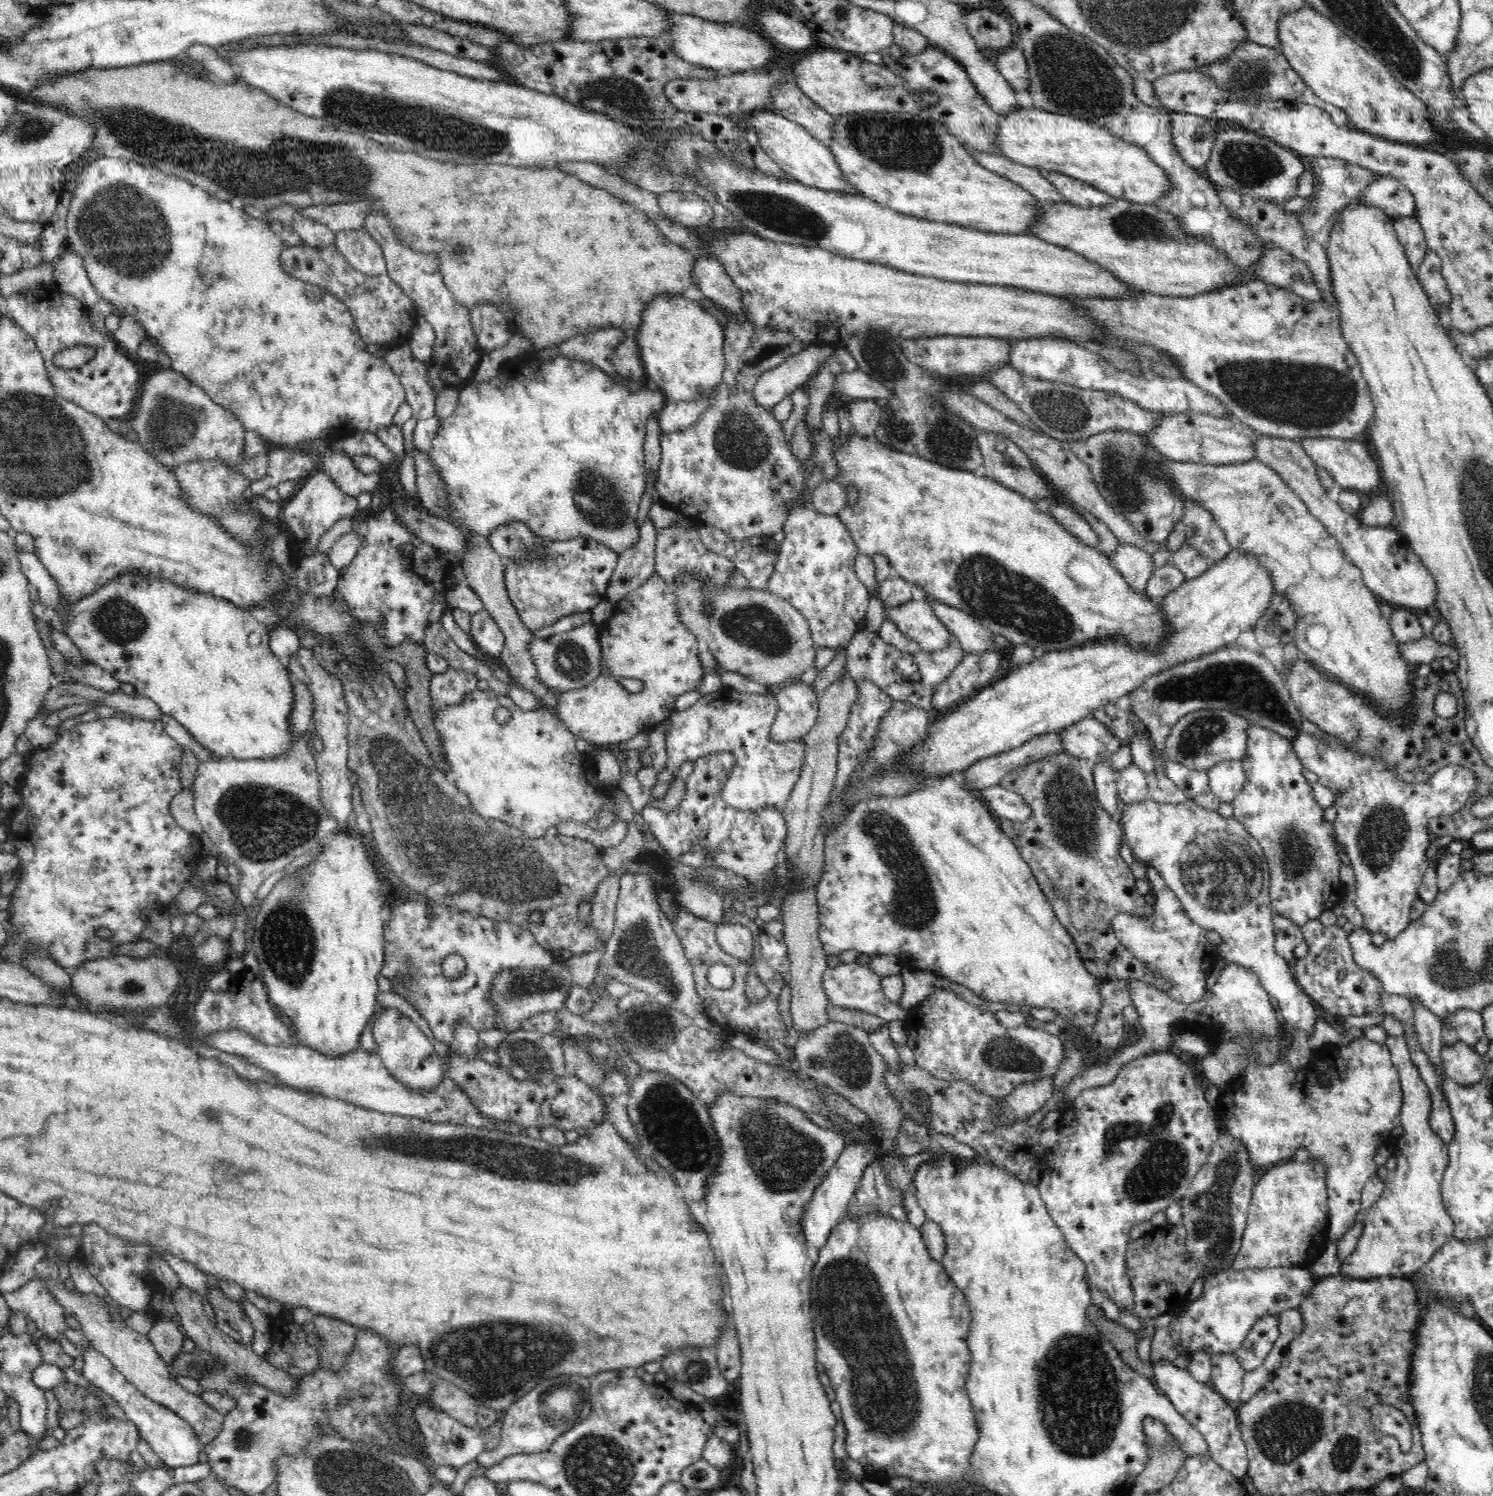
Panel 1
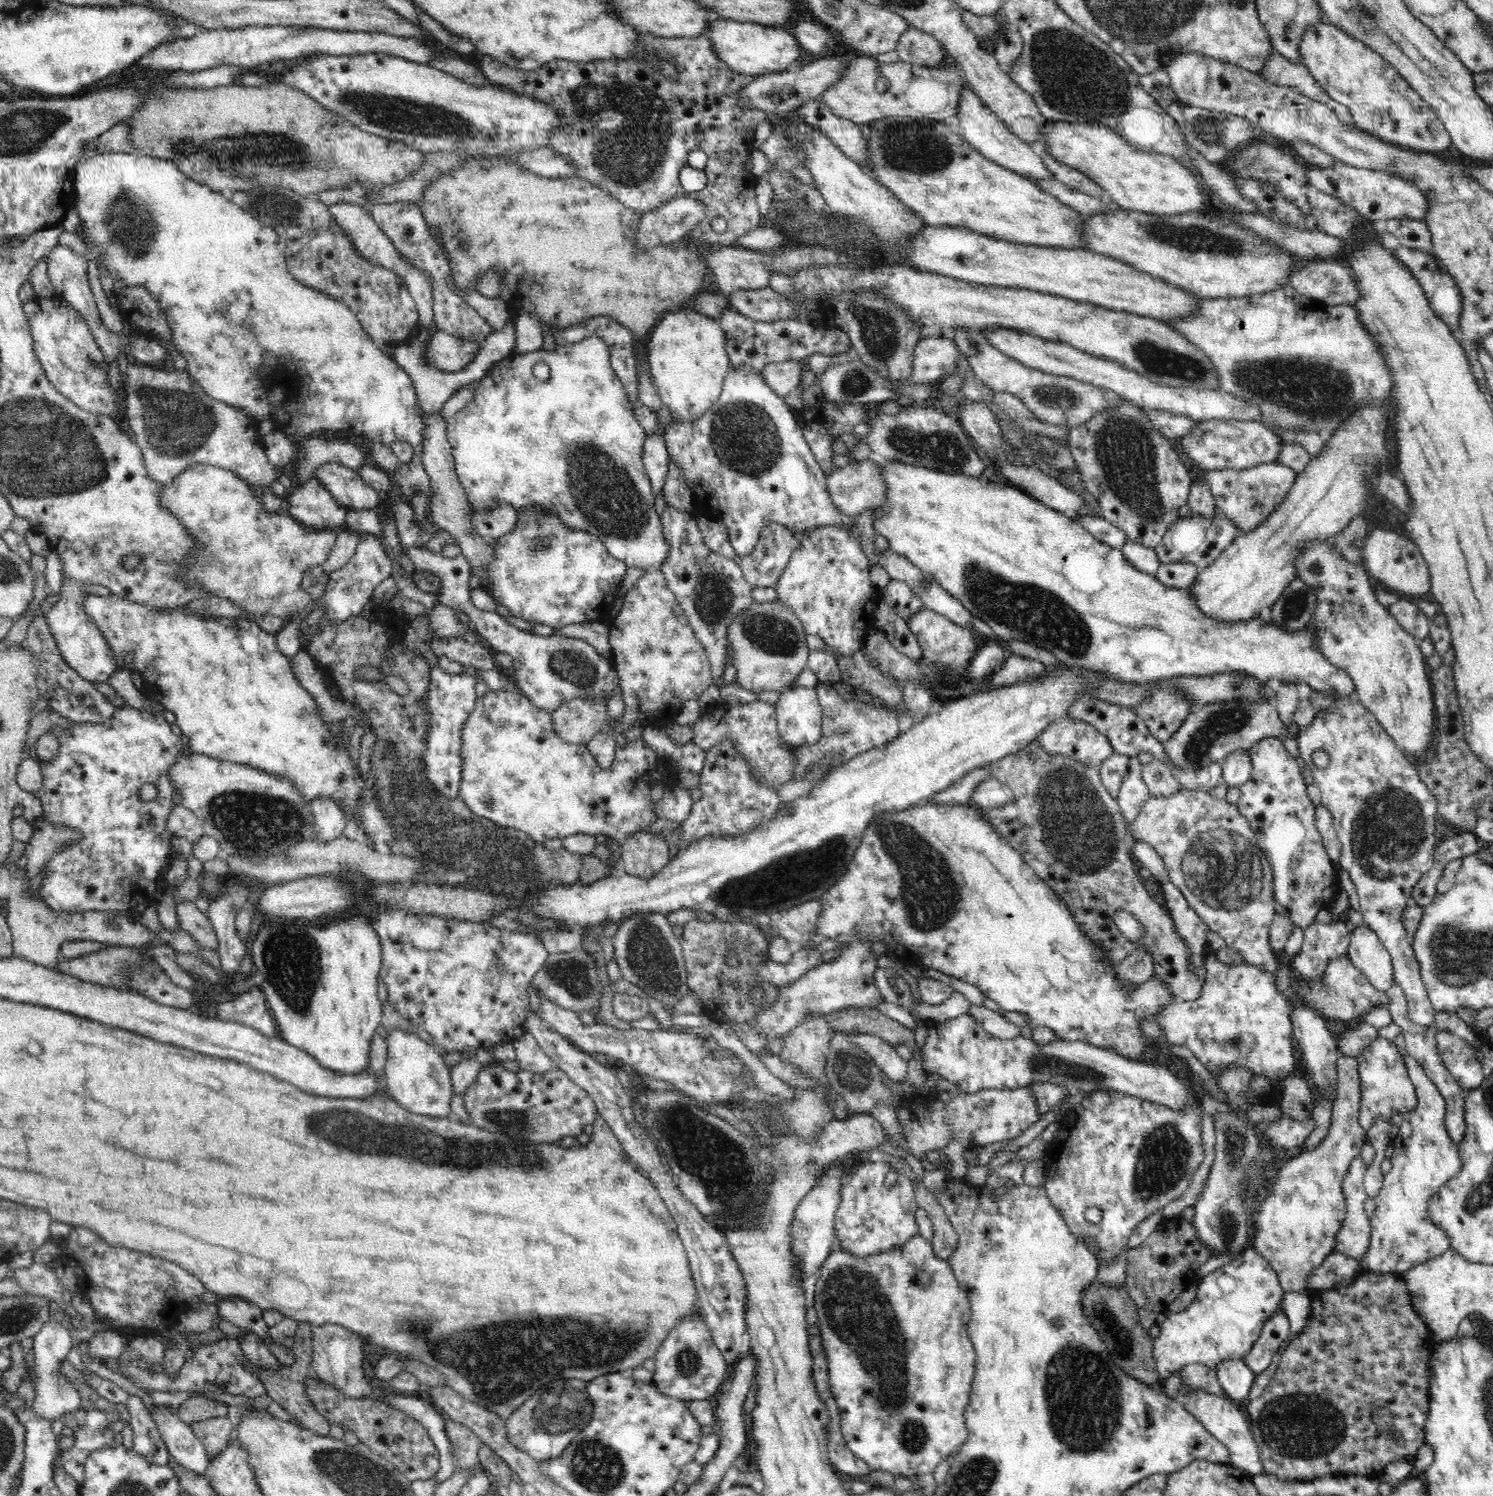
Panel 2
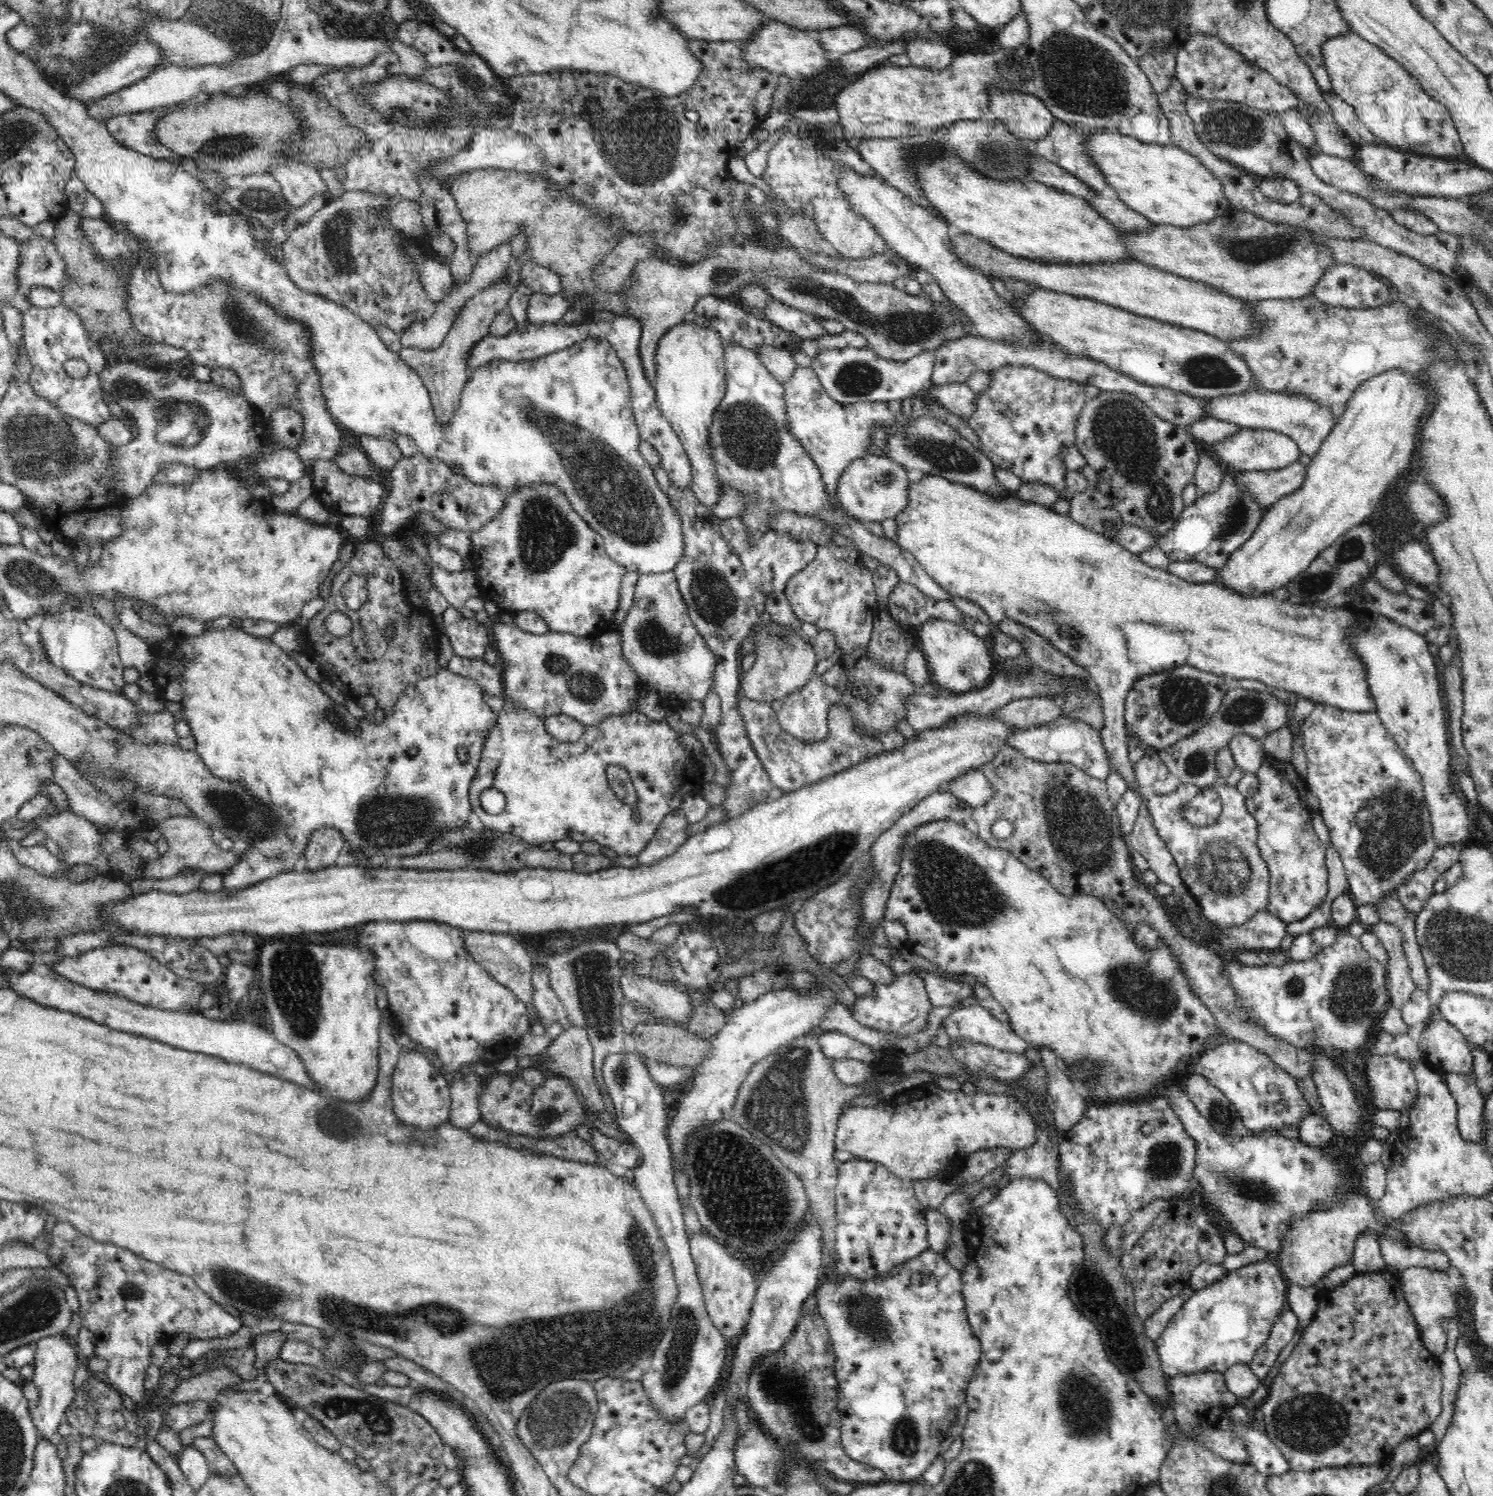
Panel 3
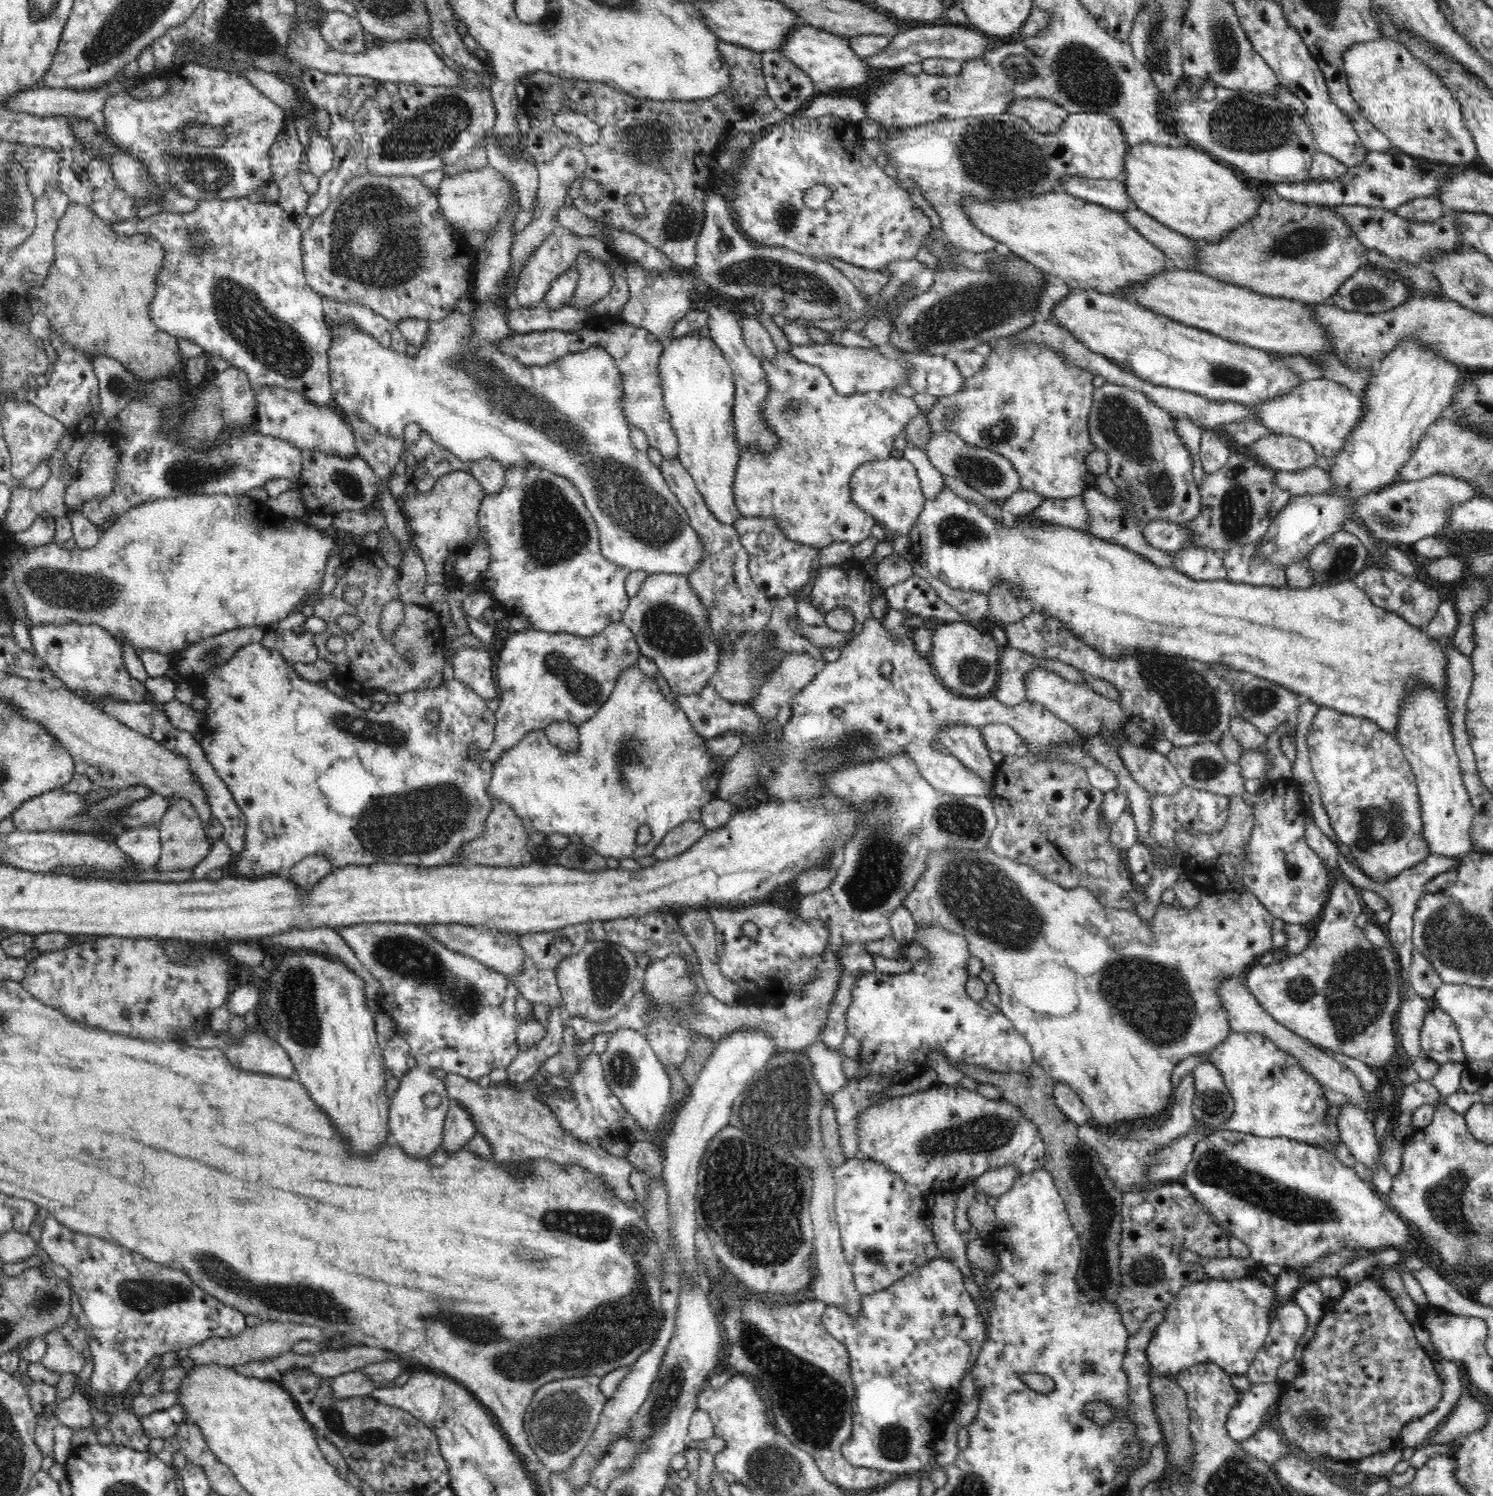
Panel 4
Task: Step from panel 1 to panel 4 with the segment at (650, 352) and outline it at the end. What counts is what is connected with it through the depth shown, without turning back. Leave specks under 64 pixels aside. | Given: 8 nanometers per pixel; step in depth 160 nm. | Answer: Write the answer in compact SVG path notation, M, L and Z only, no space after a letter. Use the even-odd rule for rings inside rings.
M687 334L674 336L664 345L659 358L659 375L664 394L664 405L679 443L678 458L692 476L714 516L726 526L732 526L736 519L742 517L737 511L732 488L734 478L736 478L736 468L741 458L738 443L736 443L734 415L732 415L734 400L736 400L733 368L720 348L712 341L712 337L696 337Z

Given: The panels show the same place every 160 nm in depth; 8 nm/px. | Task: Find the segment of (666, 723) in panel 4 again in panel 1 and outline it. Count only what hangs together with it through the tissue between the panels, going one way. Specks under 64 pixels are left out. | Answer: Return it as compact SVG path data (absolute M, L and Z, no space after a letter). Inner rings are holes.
M477 688L464 696L458 704L442 707L439 711L432 710L435 729L451 766L451 780L460 791L470 797L473 810L483 818L491 820L492 823L505 822L519 828L530 838L540 838L549 828L557 828L561 822L576 821L578 824L586 824L588 820L594 820L598 812L604 810L603 804L607 803L605 808L613 813L613 795L618 786L600 784L591 756L576 749L577 738L552 710L542 707L522 710L508 695L496 694L490 688ZM500 706L511 712L510 720L503 725L494 719L494 710Z

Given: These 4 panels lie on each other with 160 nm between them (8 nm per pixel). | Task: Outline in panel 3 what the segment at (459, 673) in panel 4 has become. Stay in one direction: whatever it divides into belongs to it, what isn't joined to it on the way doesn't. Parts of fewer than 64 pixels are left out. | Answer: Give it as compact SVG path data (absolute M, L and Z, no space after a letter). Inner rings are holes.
M452 656L447 669L453 674L472 678L490 696L502 696L504 685L498 670L484 660L470 660L461 656Z

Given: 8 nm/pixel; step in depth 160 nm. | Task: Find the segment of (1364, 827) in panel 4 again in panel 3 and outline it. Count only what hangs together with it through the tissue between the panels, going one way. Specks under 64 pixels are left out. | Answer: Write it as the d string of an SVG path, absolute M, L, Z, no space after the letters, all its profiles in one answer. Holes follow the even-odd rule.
M1316 703L1312 714L1301 724L1300 729L1308 763L1306 776L1307 788L1312 794L1318 797L1318 811L1322 815L1323 821L1329 830L1332 846L1340 853L1343 860L1345 873L1349 880L1348 893L1354 899L1356 906L1371 905L1378 908L1383 900L1387 898L1386 895L1396 892L1402 884L1407 884L1409 877L1412 877L1414 872L1424 870L1428 866L1433 852L1438 847L1437 842L1434 840L1430 809L1428 809L1428 803L1426 803L1426 797L1424 797L1422 775L1412 765L1412 761L1399 750L1394 737L1388 732L1387 728L1384 728L1379 716L1375 712L1350 712L1339 709L1338 707Z

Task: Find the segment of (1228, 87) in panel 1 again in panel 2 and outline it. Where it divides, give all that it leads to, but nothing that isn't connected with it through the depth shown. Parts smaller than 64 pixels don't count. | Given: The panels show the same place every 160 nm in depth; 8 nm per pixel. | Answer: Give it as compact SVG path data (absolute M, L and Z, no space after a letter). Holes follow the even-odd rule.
M1276 51L1274 54L1270 54L1270 58L1264 62L1264 69L1258 73L1272 84L1293 88L1312 100L1328 105L1344 124L1356 126L1348 108L1332 100L1332 97L1328 96L1325 90L1322 90L1316 79L1302 64L1288 61Z

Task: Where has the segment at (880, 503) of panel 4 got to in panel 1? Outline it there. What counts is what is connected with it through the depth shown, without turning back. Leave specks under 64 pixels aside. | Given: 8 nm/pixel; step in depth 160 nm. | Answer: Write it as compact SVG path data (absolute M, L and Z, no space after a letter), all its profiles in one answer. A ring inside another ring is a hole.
M822 481L809 498L809 507L818 514L838 515L847 505L847 489L836 481Z

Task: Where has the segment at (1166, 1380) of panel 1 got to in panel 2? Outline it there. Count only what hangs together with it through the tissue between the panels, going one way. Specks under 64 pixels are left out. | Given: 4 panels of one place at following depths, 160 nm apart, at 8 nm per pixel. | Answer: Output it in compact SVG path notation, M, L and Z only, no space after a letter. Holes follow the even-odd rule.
M1181 1387L1177 1400L1180 1400L1184 1408L1203 1424L1204 1429L1208 1430L1216 1440L1220 1441L1225 1448L1228 1449L1229 1459L1227 1464L1244 1470L1250 1475L1262 1474L1264 1472L1264 1467L1260 1460L1259 1450L1257 1449L1254 1437L1252 1437L1250 1433L1248 1427L1249 1422L1246 1421L1240 1409L1234 1406L1231 1400L1226 1396L1222 1397L1216 1394L1209 1394L1198 1388L1196 1388L1194 1392L1188 1392L1188 1394L1182 1394L1182 1392L1183 1390Z

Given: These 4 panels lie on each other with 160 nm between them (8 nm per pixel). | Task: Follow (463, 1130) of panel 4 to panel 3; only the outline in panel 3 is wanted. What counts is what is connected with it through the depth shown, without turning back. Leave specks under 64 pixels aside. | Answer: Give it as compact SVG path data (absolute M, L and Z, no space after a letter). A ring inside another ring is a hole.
M477 1073L464 1075L450 1083L450 1123L467 1129L481 1120L479 1091L482 1077Z

